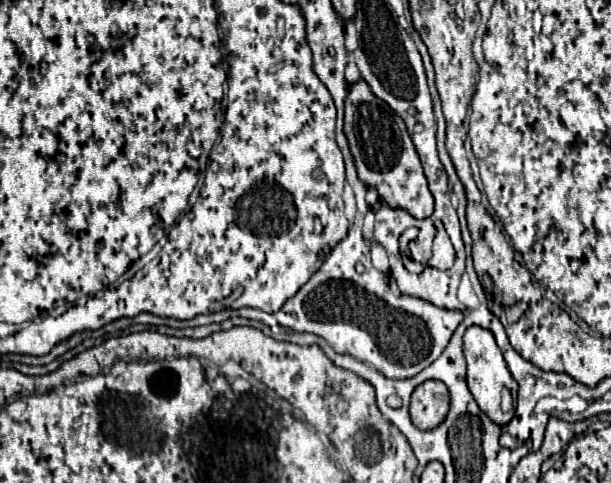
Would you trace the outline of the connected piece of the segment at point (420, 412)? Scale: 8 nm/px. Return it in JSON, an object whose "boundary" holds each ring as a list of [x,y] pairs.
{"boundary":[[[427,380],[411,396],[411,420],[419,430],[431,430],[443,422],[449,410],[449,390],[443,382]]]}

